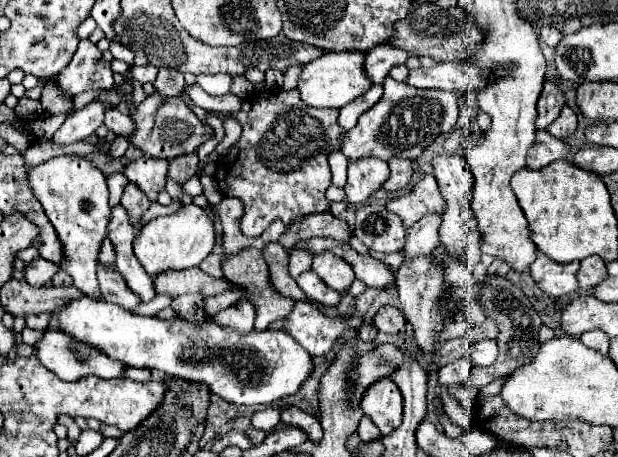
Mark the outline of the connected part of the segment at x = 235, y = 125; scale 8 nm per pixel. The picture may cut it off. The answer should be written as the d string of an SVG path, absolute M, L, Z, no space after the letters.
M227 118L227 120L223 122L223 126L225 126L225 137L212 152L213 155L218 155L219 157L224 156L227 150L229 150L241 136L241 124L239 124L235 118Z

